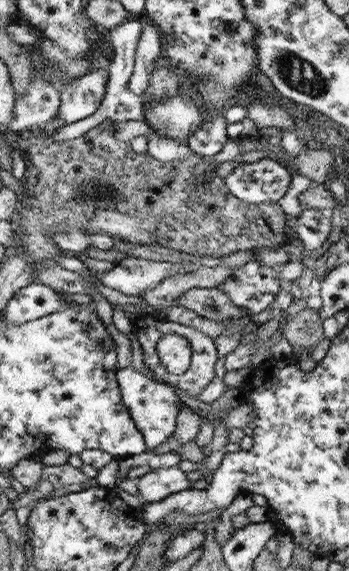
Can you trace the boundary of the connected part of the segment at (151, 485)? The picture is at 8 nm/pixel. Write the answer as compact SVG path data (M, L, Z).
M179 467L152 469L137 480L139 497L146 503L158 503L172 494L193 489L187 473Z

